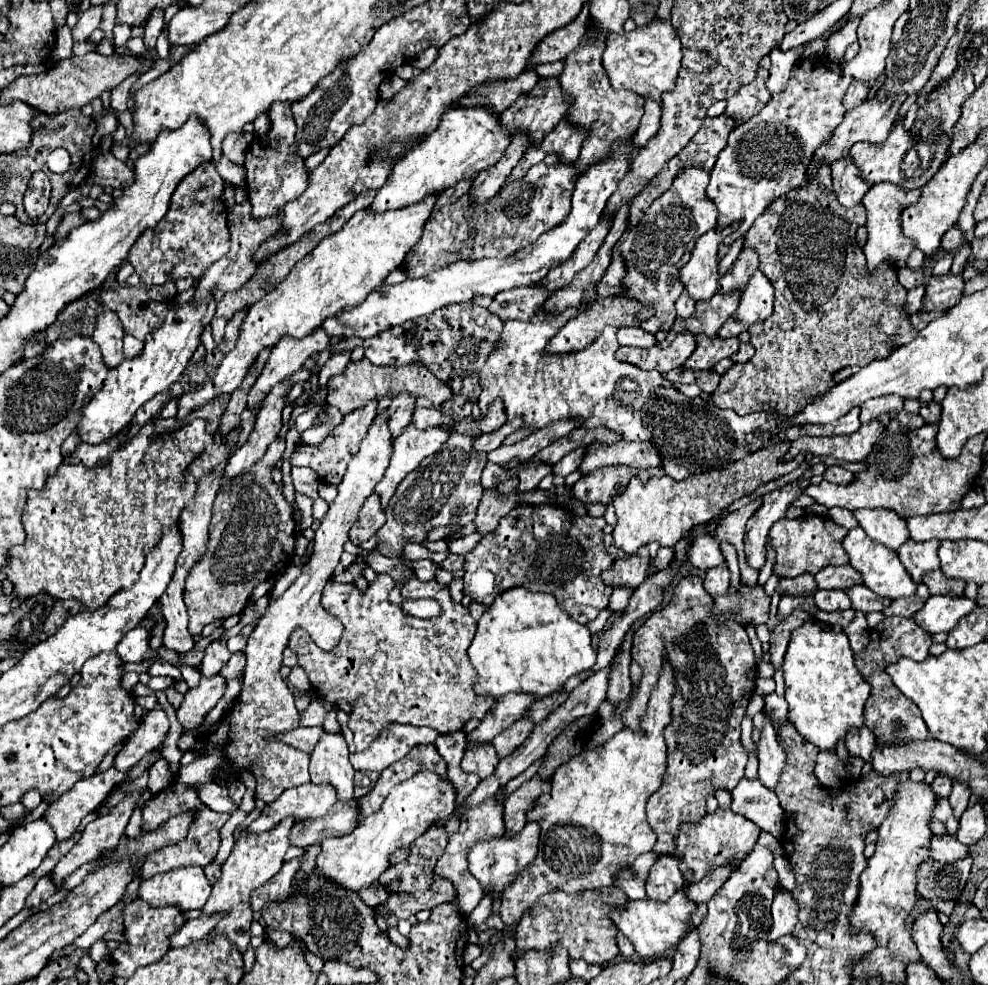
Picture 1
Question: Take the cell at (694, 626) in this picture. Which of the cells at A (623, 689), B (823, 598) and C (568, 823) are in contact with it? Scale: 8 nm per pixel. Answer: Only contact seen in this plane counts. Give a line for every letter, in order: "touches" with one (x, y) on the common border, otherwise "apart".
A: touches (632, 646)
B: apart
C: touches (664, 738)

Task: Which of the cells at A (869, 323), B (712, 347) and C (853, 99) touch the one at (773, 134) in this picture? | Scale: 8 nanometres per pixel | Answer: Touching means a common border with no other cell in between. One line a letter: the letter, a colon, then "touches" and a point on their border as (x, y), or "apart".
A: touches (771, 202)
B: apart
C: touches (845, 94)

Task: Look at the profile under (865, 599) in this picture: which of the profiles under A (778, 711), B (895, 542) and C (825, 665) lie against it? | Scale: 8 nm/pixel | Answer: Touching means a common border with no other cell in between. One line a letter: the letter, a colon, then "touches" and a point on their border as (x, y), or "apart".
A: apart
B: apart
C: apart

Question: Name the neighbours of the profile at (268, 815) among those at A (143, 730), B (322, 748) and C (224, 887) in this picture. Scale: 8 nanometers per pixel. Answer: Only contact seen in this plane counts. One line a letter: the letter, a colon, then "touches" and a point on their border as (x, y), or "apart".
A: apart
B: touches (327, 783)
C: touches (272, 827)

